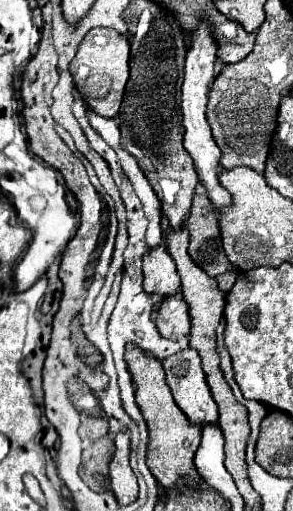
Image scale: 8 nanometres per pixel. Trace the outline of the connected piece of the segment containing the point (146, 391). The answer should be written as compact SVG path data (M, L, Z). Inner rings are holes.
M128 344L126 348L126 362L134 378L136 386L136 402L144 414L144 420L150 430L150 444L148 444L148 468L158 480L158 484L170 492L178 486L180 478L190 478L190 480L200 480L196 468L194 468L194 454L200 446L202 438L202 426L192 424L188 416L178 408L174 402L170 388L164 382L164 368L154 356L144 356L144 352L132 348Z

